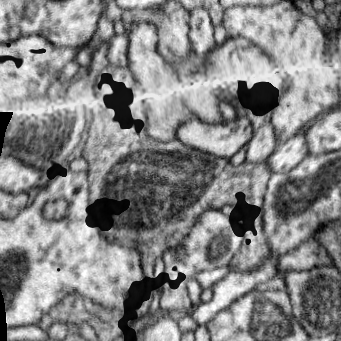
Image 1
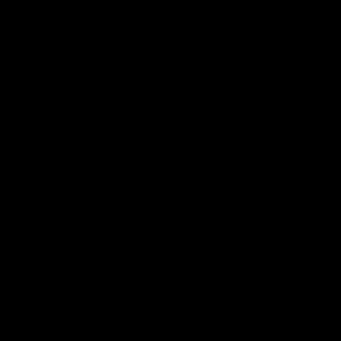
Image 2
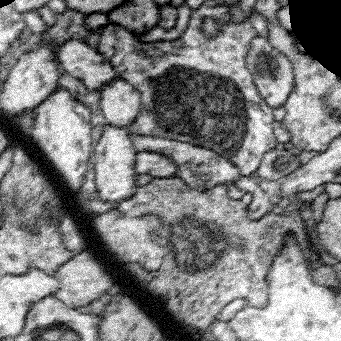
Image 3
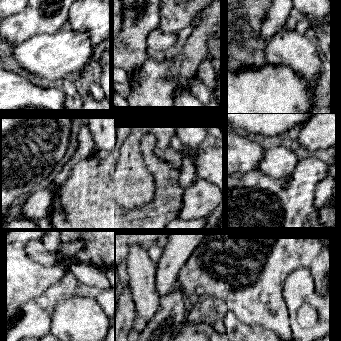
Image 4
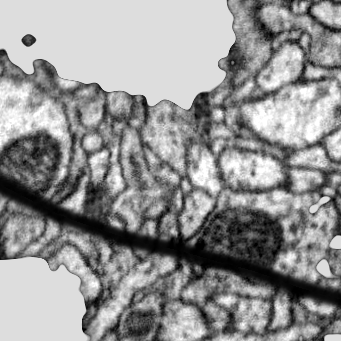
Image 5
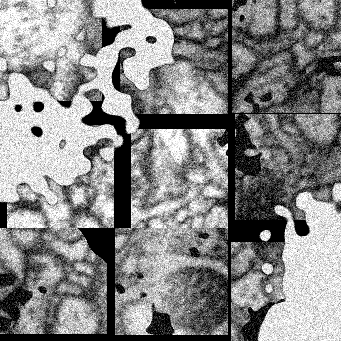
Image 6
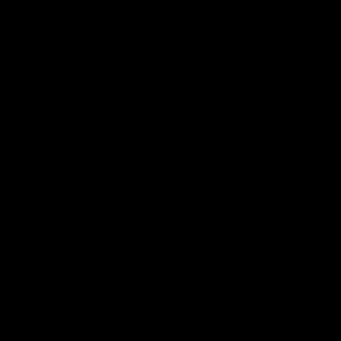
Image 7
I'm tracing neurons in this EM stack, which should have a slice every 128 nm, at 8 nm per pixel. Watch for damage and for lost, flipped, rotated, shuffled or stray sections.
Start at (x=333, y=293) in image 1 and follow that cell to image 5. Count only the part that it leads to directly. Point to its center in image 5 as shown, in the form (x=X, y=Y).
(x=247, y=316)

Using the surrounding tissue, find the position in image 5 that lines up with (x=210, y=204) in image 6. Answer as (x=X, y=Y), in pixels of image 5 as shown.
(x=93, y=277)

